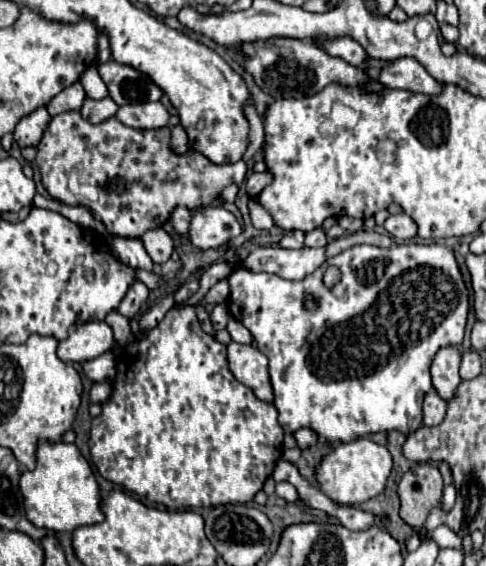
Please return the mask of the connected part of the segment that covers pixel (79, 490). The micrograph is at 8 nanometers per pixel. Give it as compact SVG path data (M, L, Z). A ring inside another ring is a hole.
M40 440L34 470L22 470L20 474L20 492L24 496L26 518L38 528L72 532L78 526L102 522L102 510L98 510L98 482L76 444Z

